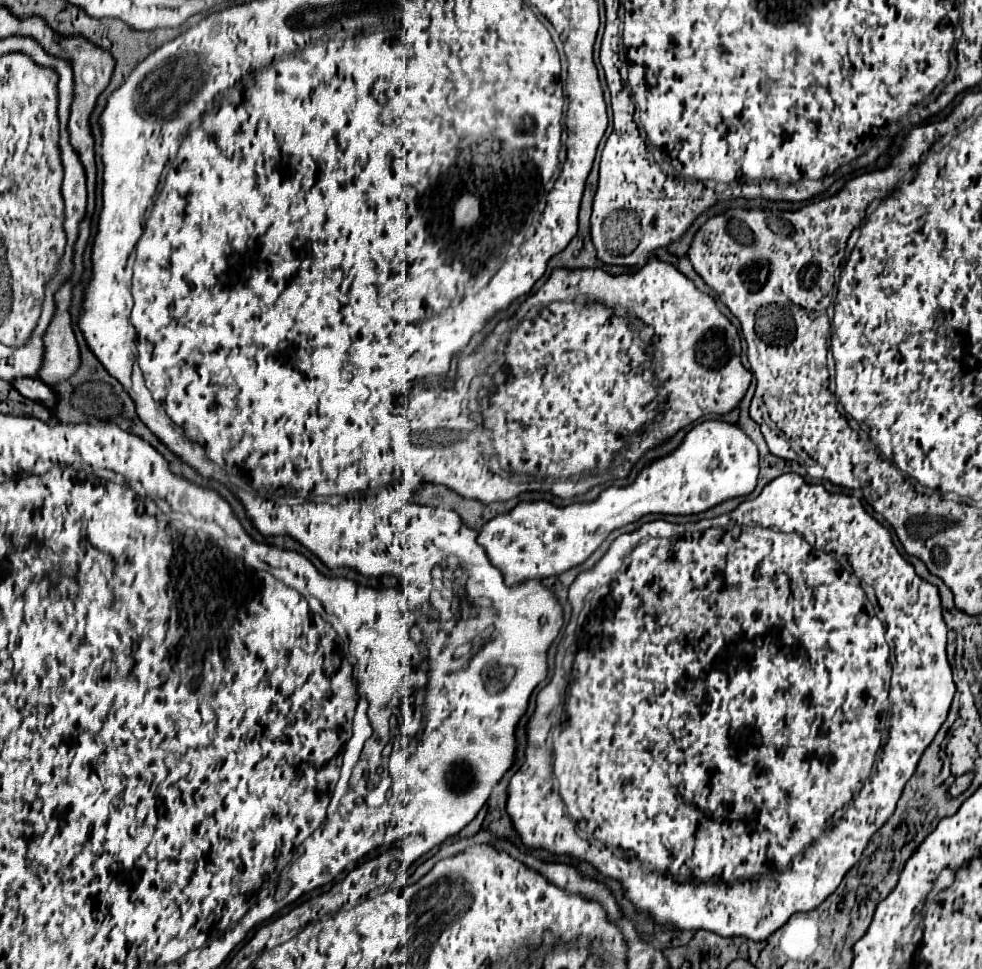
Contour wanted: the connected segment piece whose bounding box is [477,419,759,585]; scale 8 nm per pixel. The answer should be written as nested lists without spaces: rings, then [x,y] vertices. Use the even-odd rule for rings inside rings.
[[[707,419],[689,429],[685,439],[669,455],[649,461],[637,475],[631,485],[625,487],[607,487],[599,493],[595,501],[573,503],[567,507],[555,507],[549,501],[521,501],[511,511],[493,517],[487,521],[479,535],[477,543],[487,551],[489,561],[505,575],[507,585],[521,585],[531,579],[545,579],[551,575],[561,575],[571,567],[581,565],[603,541],[605,537],[627,523],[641,519],[647,513],[661,515],[693,515],[707,511],[727,499],[749,495],[757,485],[759,475],[759,453],[755,443],[735,425],[719,419]]]

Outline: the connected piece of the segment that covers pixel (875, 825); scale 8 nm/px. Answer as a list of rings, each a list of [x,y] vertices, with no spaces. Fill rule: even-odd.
[[[797,473],[779,475],[779,479],[773,479],[763,487],[759,497],[743,501],[727,515],[688,523],[688,527],[657,519],[633,533],[619,535],[595,567],[580,573],[571,583],[569,603],[575,617],[571,617],[565,627],[557,651],[553,683],[547,687],[561,689],[563,715],[553,727],[553,741],[551,747],[547,747],[547,733],[551,729],[549,713],[555,703],[539,695],[539,707],[527,723],[523,767],[519,767],[507,785],[507,815],[527,849],[543,847],[553,855],[569,855],[589,863],[601,875],[619,881],[625,897],[639,913],[645,913],[659,925],[673,925],[675,929],[707,929],[721,937],[763,941],[793,913],[819,907],[839,887],[845,873],[861,859],[873,833],[895,813],[903,787],[915,773],[917,759],[921,759],[925,747],[947,719],[955,695],[955,681],[945,655],[947,625],[943,621],[937,587],[915,573],[913,565],[895,549],[889,531],[863,509],[857,497],[829,493],[823,485],[805,483]],[[889,647],[895,653],[891,689]]]

